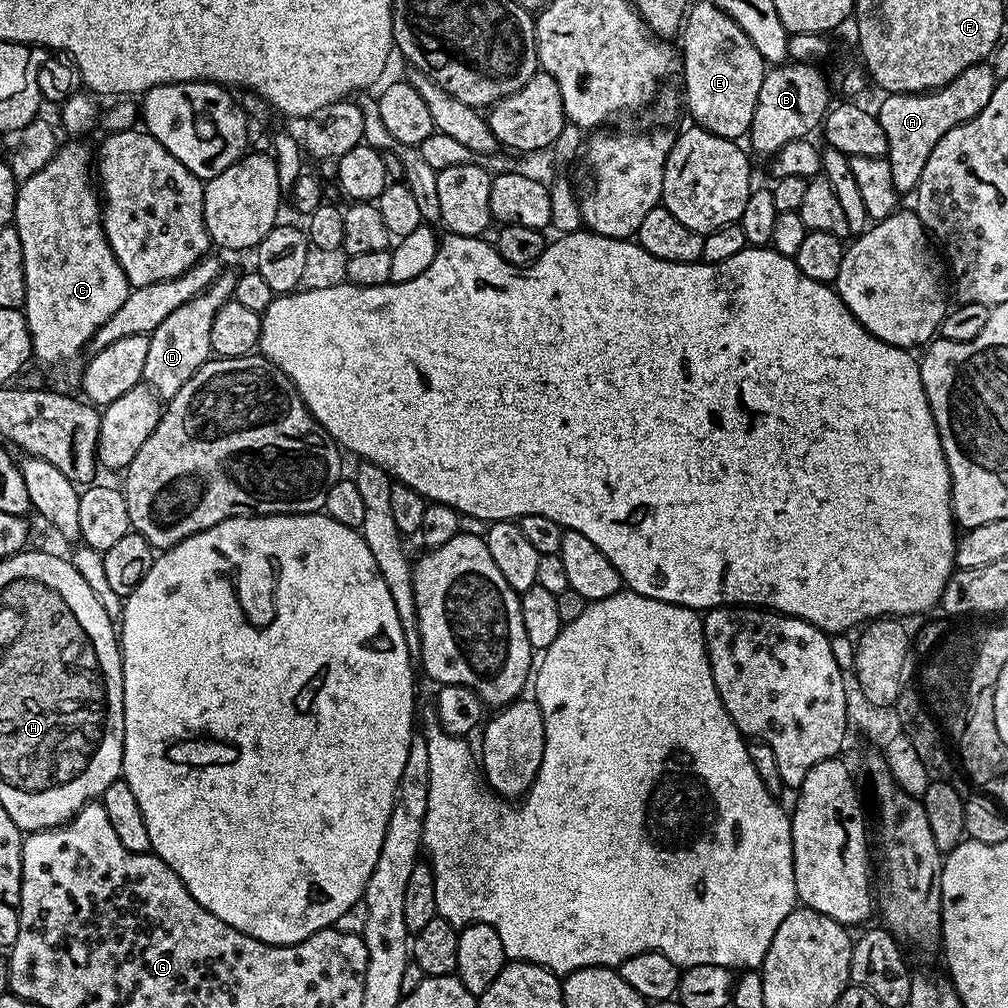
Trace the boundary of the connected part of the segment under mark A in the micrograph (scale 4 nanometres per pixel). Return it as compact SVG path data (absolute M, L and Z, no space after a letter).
M981 62L962 70L962 74L958 74L958 78L954 78L945 88L919 94L888 94L883 97L885 100L880 104L878 119L882 130L886 130L886 158L890 162L890 174L897 193L911 193L915 189L926 166L926 158L930 158L930 150L934 150L943 136L954 130L954 126L973 120L982 106L990 102L990 94L996 89L997 83L991 67Z

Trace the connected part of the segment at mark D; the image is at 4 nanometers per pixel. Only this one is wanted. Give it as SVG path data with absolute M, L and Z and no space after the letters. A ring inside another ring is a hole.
M221 271L220 277L202 294L190 298L174 314L168 315L148 336L146 350L146 366L144 367L143 383L147 384L161 401L171 400L198 369L213 355L210 346L210 325L214 322L214 314L232 299L232 291L236 285L237 273Z

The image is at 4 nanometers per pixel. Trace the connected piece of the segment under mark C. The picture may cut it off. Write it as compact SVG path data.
M68 142L72 144L61 143L56 149L53 157L46 162L46 166L42 167L33 177L28 177L16 189L16 215L14 217L14 227L18 238L22 242L22 258L24 259L24 281L26 282L26 294L24 295L23 314L24 321L28 323L28 335L32 338L32 356L35 359L45 360L48 364L56 364L59 360L72 360L81 351L87 349L92 336L106 322L106 318L110 318L110 314L114 314L114 310L118 310L118 306L122 306L122 302L126 302L130 285L126 274L122 270L122 266L118 266L118 258L114 258L114 254L108 245L108 239L104 233L104 225L102 223L102 200L98 195L97 189L94 187L94 152L88 149L86 145L80 144L84 142Z

